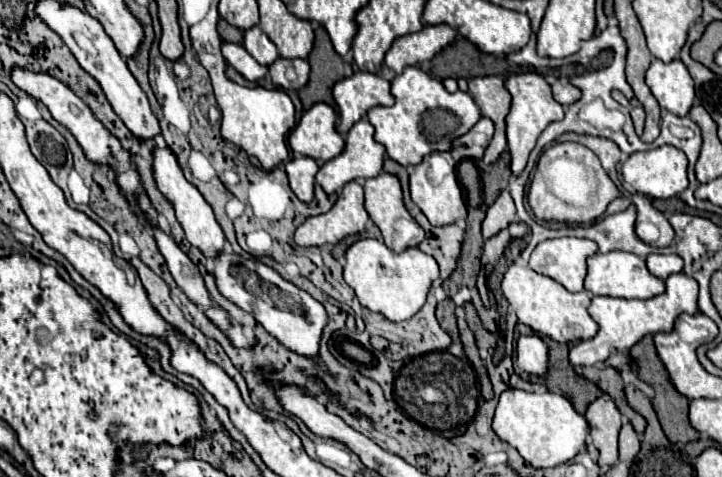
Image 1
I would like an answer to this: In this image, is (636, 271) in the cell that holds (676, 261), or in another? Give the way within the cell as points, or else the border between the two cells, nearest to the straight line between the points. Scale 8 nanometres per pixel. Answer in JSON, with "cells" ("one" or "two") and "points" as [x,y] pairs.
{"cells":"two","points":[[646,258],[645,263],[647,269],[650,269],[650,272],[653,275],[655,275],[655,277],[659,277],[659,279],[664,280]]}

